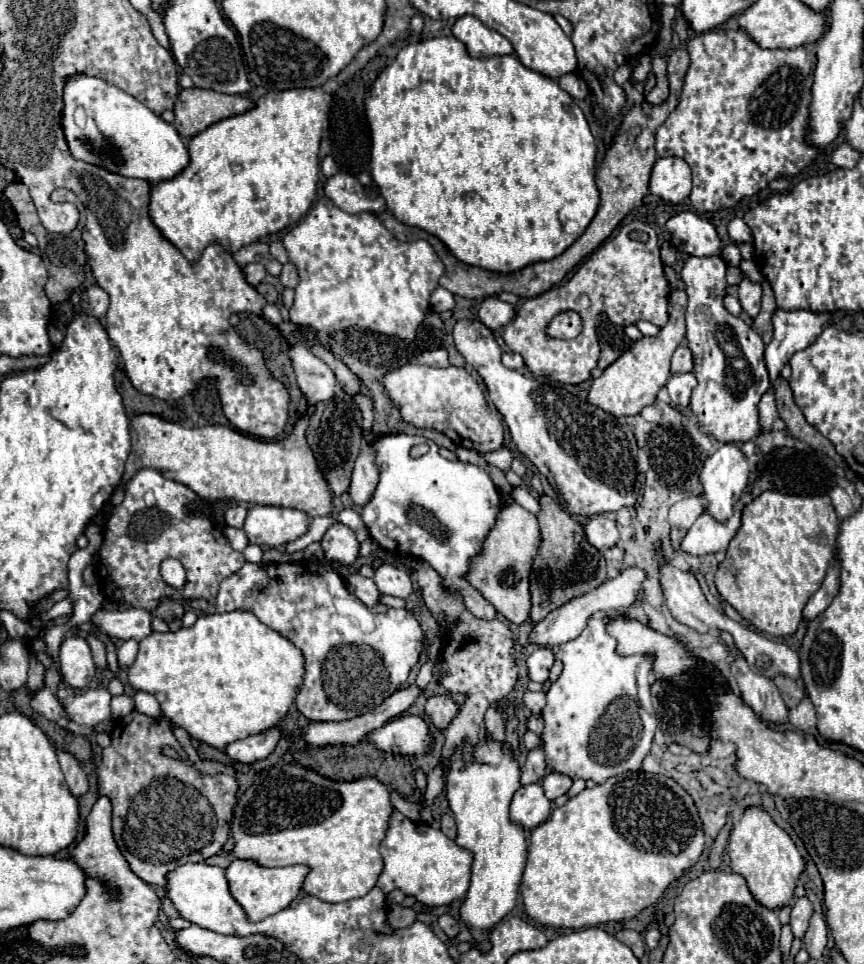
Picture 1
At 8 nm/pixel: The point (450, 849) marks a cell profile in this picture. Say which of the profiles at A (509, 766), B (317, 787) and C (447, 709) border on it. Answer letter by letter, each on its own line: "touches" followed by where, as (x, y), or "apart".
A: touches (470, 867)
B: touches (379, 850)
C: apart

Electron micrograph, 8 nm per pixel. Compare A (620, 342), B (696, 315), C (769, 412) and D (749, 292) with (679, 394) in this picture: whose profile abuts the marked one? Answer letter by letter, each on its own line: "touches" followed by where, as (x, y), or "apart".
A: apart
B: touches (693, 390)
C: apart
D: apart

